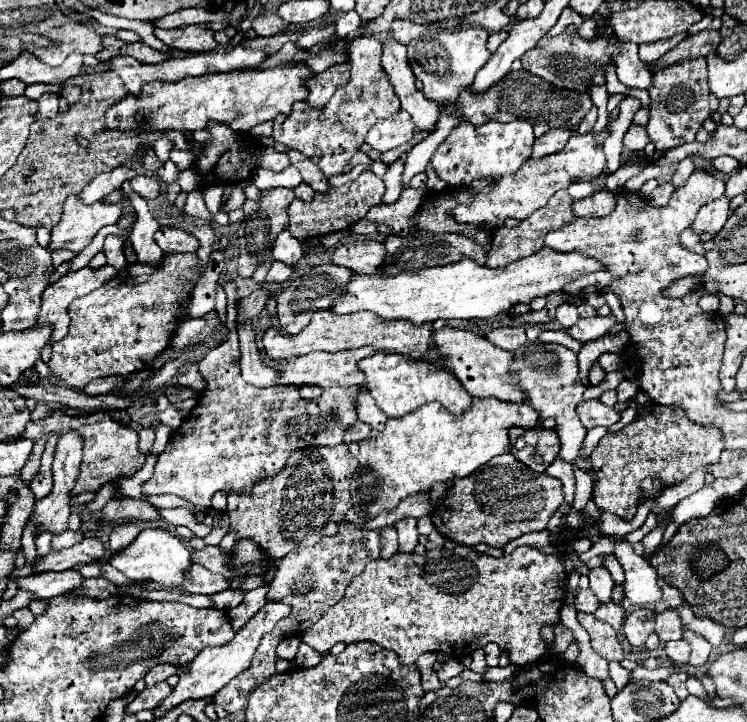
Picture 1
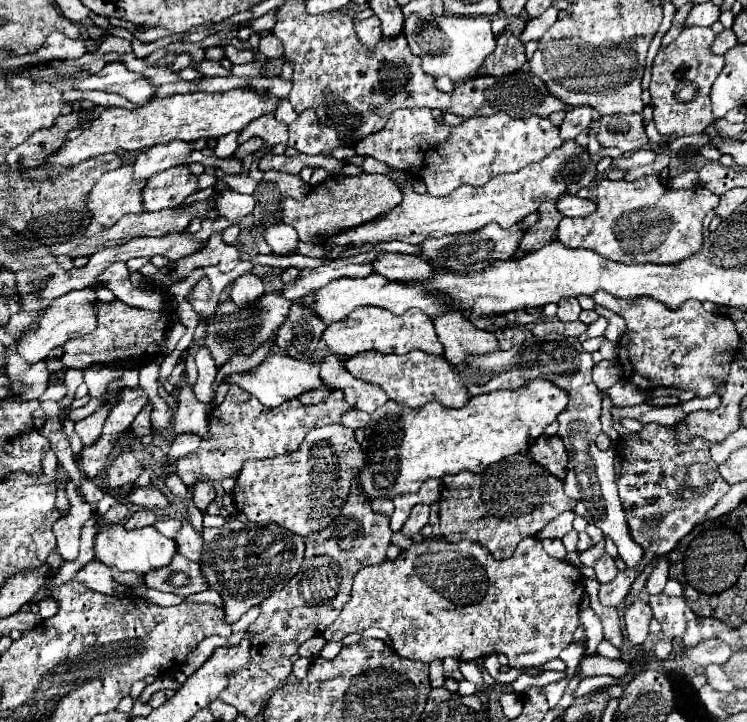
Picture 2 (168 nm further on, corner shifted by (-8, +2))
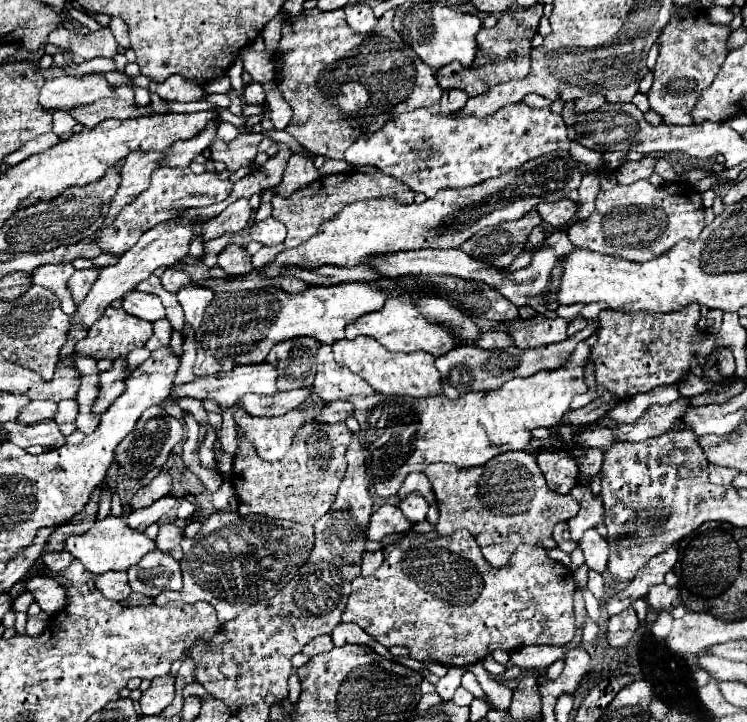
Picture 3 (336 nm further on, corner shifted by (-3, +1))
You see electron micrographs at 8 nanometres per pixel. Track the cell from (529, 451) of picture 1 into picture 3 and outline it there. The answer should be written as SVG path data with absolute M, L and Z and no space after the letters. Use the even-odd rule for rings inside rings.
M542 448L542 452L536 454L536 462L550 490L558 494L568 494L570 488L576 484L578 466L568 452L562 452L562 448L558 448L558 452L550 452L548 448Z

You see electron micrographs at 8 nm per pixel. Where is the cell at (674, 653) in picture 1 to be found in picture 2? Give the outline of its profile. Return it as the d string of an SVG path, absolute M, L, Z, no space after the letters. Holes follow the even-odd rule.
M711 639L711 641L703 641L699 643L699 647L691 647L691 649L685 649L685 655L697 663L697 665L709 665L709 663L717 663L717 665L723 665L727 661L727 657L731 655L731 647L723 641L717 641L717 639Z

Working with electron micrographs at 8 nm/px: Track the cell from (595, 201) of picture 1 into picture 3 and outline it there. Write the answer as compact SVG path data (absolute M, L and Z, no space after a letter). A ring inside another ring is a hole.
M564 198L564 200L552 202L552 204L538 204L536 210L540 212L544 222L552 224L554 228L562 228L564 224L568 224L576 216L578 204L572 202L570 198Z

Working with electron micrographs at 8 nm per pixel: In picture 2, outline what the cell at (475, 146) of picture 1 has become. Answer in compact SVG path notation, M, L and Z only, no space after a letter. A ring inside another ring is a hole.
M423 107L395 111L379 133L357 141L355 153L373 157L391 169L409 171L411 175L415 171L425 181L427 191L441 197L461 185L481 187L497 175L515 173L525 165L543 159L561 143L565 143L565 139L561 139L559 127L537 115L531 115L529 119L511 119L503 113L469 117L455 127L435 123L431 109Z

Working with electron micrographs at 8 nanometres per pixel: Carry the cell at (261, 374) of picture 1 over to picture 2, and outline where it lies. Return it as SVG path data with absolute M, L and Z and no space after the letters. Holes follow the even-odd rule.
M243 273L231 285L231 299L235 303L249 303L251 299L259 299L263 291L265 287L261 277L257 277L255 273Z

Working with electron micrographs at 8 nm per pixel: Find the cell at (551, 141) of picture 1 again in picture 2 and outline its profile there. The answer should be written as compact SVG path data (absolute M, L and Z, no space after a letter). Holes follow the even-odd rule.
M581 105L581 107L569 109L567 117L563 119L563 123L559 127L563 139L575 139L581 131L589 129L591 119L593 119L593 109L589 105Z

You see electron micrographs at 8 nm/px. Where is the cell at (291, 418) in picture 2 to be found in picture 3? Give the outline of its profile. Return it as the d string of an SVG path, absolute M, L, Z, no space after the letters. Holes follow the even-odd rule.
M316 402L316 404L308 404L308 406L304 404L282 416L270 416L270 418L268 416L252 416L242 406L234 406L234 408L236 408L234 420L236 420L236 428L238 428L238 442L250 440L254 444L254 450L258 452L258 458L274 462L274 460L282 460L282 456L286 456L298 428L302 428L302 424L306 424L310 420L316 420L318 412L322 412L322 408L326 408L326 402Z

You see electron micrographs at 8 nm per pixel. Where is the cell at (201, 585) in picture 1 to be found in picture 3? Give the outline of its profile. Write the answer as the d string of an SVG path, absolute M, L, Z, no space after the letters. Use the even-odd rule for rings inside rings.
M154 550L128 570L128 582L134 592L140 592L150 598L156 598L164 590L180 590L180 562L166 556L164 552Z

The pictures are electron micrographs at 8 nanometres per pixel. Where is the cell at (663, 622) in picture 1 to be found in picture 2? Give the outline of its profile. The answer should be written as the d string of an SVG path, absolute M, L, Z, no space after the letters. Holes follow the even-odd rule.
M651 595L649 605L653 609L653 617L661 623L661 631L665 637L679 639L681 633L685 631L685 599L683 597L673 597L673 595Z

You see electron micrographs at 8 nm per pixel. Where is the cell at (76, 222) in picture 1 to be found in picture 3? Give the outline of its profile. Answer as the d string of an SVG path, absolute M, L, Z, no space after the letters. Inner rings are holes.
M132 152L130 156L126 156L120 170L122 182L116 190L116 196L110 202L110 210L102 228L106 228L106 224L112 224L114 216L118 216L118 212L126 204L130 204L130 200L140 196L150 186L150 174L158 168L158 158L162 158L162 154L156 152Z

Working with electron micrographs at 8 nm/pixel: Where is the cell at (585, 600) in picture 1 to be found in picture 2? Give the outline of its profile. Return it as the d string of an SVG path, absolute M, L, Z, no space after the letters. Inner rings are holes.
M613 419L613 427L619 433L615 447L615 483L629 531L643 547L643 559L635 569L619 571L613 581L603 583L599 589L603 605L619 607L643 567L651 563L653 557L663 557L673 551L675 545L721 501L729 491L729 483L721 479L717 463L709 455L709 443L703 437L693 437L691 441L681 443L675 435L675 427L659 423L649 423L641 431L631 433Z

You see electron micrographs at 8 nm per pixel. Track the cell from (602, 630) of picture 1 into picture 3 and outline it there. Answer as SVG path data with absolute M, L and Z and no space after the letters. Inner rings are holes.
M590 570L590 574L588 574L588 588L590 588L590 592L592 592L598 600L604 600L604 598L606 598L606 592L604 592L606 580L604 580L604 576L600 576L600 574L592 572L592 570Z

